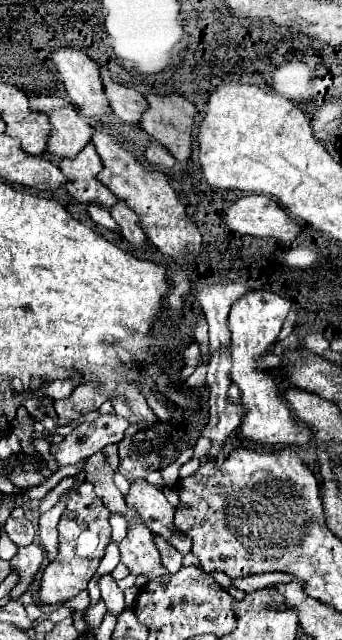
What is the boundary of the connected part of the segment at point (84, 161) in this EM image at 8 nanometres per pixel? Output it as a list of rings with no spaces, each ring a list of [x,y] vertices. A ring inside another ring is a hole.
[[[86,144],[74,158],[62,158],[60,170],[68,178],[64,188],[70,196],[74,196],[82,204],[102,204],[104,208],[112,208],[118,198],[98,180],[100,170],[104,168],[96,148]]]

